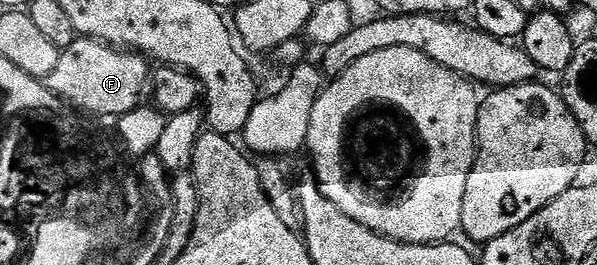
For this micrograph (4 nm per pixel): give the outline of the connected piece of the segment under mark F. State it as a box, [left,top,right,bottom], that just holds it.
[47,39,151,119]

